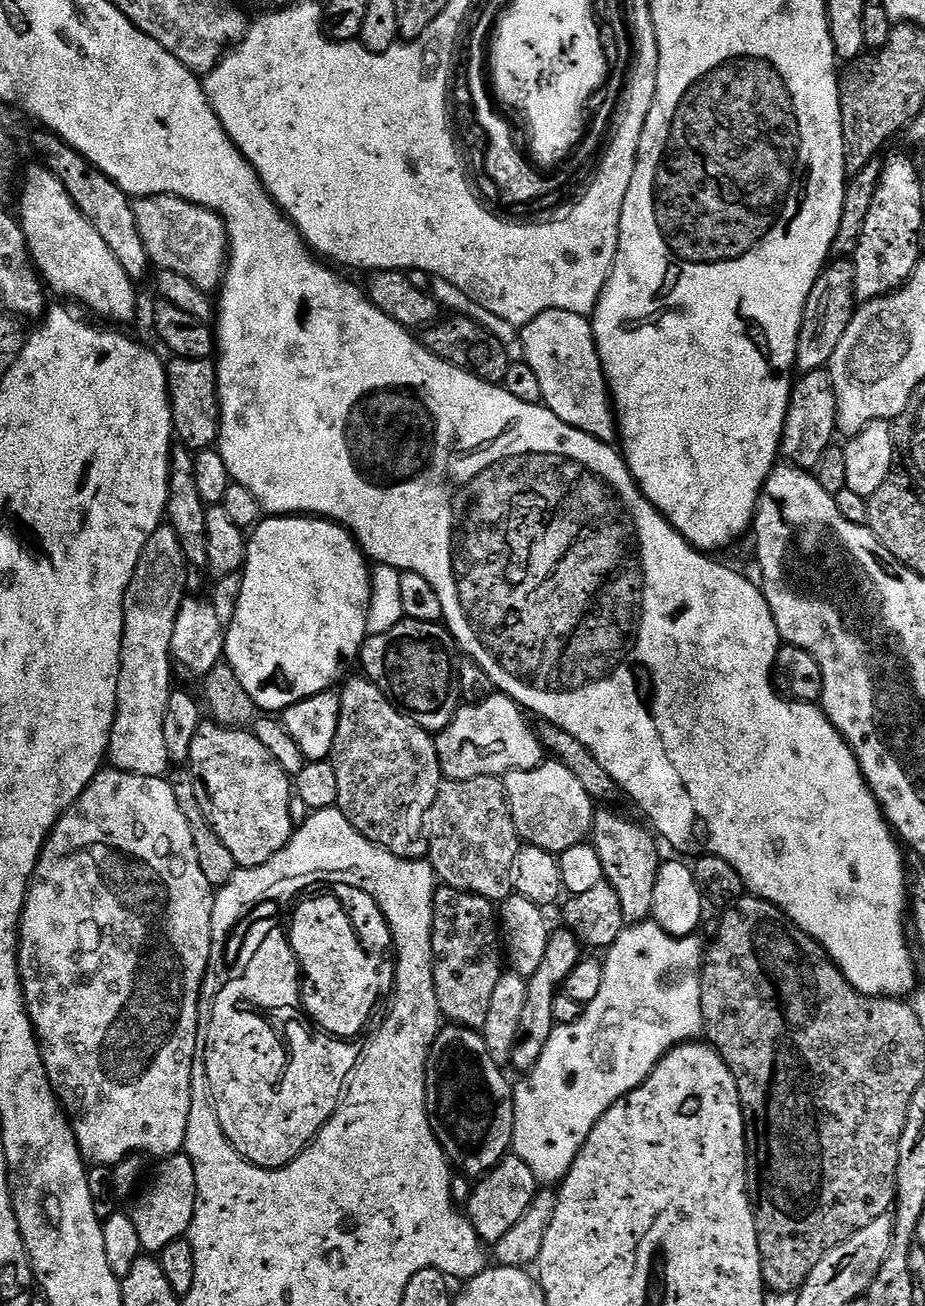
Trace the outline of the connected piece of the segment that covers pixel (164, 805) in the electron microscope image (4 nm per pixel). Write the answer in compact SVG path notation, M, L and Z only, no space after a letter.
M101 770L101 772L100 772L100 773L99 773L99 774L97 774L97 775L96 775L96 777L95 777L95 778L93 778L93 779L92 779L92 781L91 781L91 782L90 782L90 786L89 786L89 787L88 787L88 789L86 789L86 791L85 791L85 792L83 792L83 793L82 793L82 794L81 794L81 795L80 795L80 797L78 797L78 798L77 798L77 799L76 799L76 801L75 801L75 802L74 802L74 803L72 803L72 807L71 807L71 808L69 808L69 809L68 809L68 811L67 811L67 812L65 812L65 813L64 813L64 815L63 815L63 816L61 816L61 818L60 818L60 821L59 821L59 822L57 822L57 824L56 824L56 825L54 825L54 827L52 827L52 833L50 833L50 835L49 835L49 836L48 836L48 841L47 841L47 842L46 842L46 843L45 843L45 844L44 844L44 849L43 849L43 850L41 850L41 852L40 852L40 857L39 857L39 858L38 858L38 862L37 862L37 863L36 863L36 869L35 869L35 870L34 870L34 874L33 874L33 875L32 875L32 882L31 882L31 884L29 884L29 885L28 885L28 897L27 897L27 898L26 898L26 902L25 902L25 903L24 903L24 913L22 913L22 914L21 914L21 915L20 915L20 978L21 978L21 980L23 980L23 982L24 982L24 1004L25 1004L25 1006L27 1006L27 1007L28 1007L28 1013L29 1013L29 1014L30 1014L30 1018L31 1018L31 1019L32 1019L32 1026L33 1026L33 1028L35 1028L35 1030L36 1030L36 1038L37 1038L37 1040L39 1040L39 1042L40 1042L40 1056L41 1056L41 1057L42 1057L42 1059L44 1059L44 1065L45 1065L45 1066L46 1066L46 1074L47 1074L47 1075L48 1075L48 1077L49 1077L49 1078L50 1078L50 1082L51 1082L51 1083L52 1083L52 1088L53 1088L53 1089L54 1089L54 1091L56 1091L56 1097L57 1097L57 1098L59 1098L59 1100L60 1100L60 1103L61 1103L61 1105L62 1105L62 1107L63 1107L63 1109L64 1109L64 1111L65 1111L65 1112L67 1112L67 1113L68 1113L68 1121L70 1121L70 1123L72 1123L72 1129L73 1129L73 1130L74 1130L74 1134L75 1134L75 1135L76 1135L76 1141L77 1141L77 1142L78 1142L78 1146L79 1146L79 1147L80 1147L80 1154L81 1154L81 1156L83 1156L83 1157L84 1157L84 1159L85 1159L85 1161L87 1161L87 1163L88 1163L88 1164L89 1164L89 1165L92 1165L92 1166L95 1166L95 1165L113 1165L113 1166L117 1166L117 1165L119 1165L119 1164L122 1164L122 1163L125 1163L125 1161L127 1161L127 1160L128 1160L128 1159L129 1159L129 1158L128 1158L128 1157L127 1157L127 1156L132 1156L132 1155L134 1155L134 1154L135 1154L135 1152L149 1152L149 1154L150 1154L150 1155L152 1155L152 1156L156 1156L156 1157L155 1157L155 1158L167 1158L167 1157L169 1157L169 1156L174 1156L174 1155L177 1155L177 1153L179 1153L179 1152L180 1152L180 1151L181 1151L181 1149L183 1149L183 1146L184 1146L184 1139L185 1139L185 1138L186 1138L186 1122L187 1122L187 1121L188 1121L188 1119L189 1119L189 1118L190 1118L190 1102L191 1102L191 1101L192 1101L192 1059L193 1059L193 1058L194 1058L194 1057L196 1057L196 1056L197 1056L197 1055L198 1055L198 1044L197 1044L197 1048L196 1048L196 1035L198 1035L198 1037L199 1037L199 1036L200 1036L200 1035L201 1035L201 1032L202 1032L202 1018L201 1018L201 1022L200 1022L200 1009L202 1009L202 1003L201 1003L201 1001L200 1001L200 991L201 991L201 990L202 990L202 988L203 988L203 980L204 980L204 975L205 975L205 974L206 974L206 973L207 973L207 966L208 966L208 963L209 963L209 962L210 962L210 954L211 954L211 940L212 940L212 931L211 931L211 930L210 930L210 918L211 918L211 917L212 917L212 915L213 915L213 914L214 914L214 889L213 889L213 887L212 887L212 884L211 884L211 883L210 883L210 882L206 882L206 878L205 878L205 876L203 876L203 875L202 875L202 866L198 866L198 850L194 850L194 834L193 834L193 833L192 833L192 831L191 831L191 830L190 830L190 822L186 822L186 814L182 814L182 810L181 810L181 809L180 809L180 807L179 807L179 806L178 806L178 798L174 798L174 790L173 790L173 789L172 789L172 786L171 786L171 783L169 783L169 781L168 781L168 780L167 780L167 779L165 779L165 777L164 777L164 776L139 776L139 775L138 775L138 774L130 774L130 773L129 773L129 772L118 772L118 771L115 771L115 770Z

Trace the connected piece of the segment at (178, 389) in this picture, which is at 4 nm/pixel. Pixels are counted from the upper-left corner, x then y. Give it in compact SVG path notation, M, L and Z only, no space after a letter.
M176 356L167 361L166 367L172 427L179 443L193 450L211 449L220 438L220 390L216 364L208 358L199 360Z

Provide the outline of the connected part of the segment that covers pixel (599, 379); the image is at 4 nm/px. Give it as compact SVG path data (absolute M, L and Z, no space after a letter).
M546 310L542 314L538 314L538 318L534 318L534 322L524 325L519 329L518 348L522 353L523 360L528 363L530 370L534 370L534 375L538 377L538 382L542 386L542 403L545 408L549 408L554 414L565 418L576 418L572 416L608 416L611 417L614 412L612 397L608 390L608 380L604 377L604 367L600 361L600 355L596 349L596 339L594 338L594 330L592 329L591 319L582 314L570 314L570 310Z

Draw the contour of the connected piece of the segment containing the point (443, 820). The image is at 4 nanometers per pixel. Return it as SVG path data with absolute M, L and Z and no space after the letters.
M498 776L444 780L428 811L427 861L441 885L503 902L516 887L516 859L522 847L508 809L508 795Z

